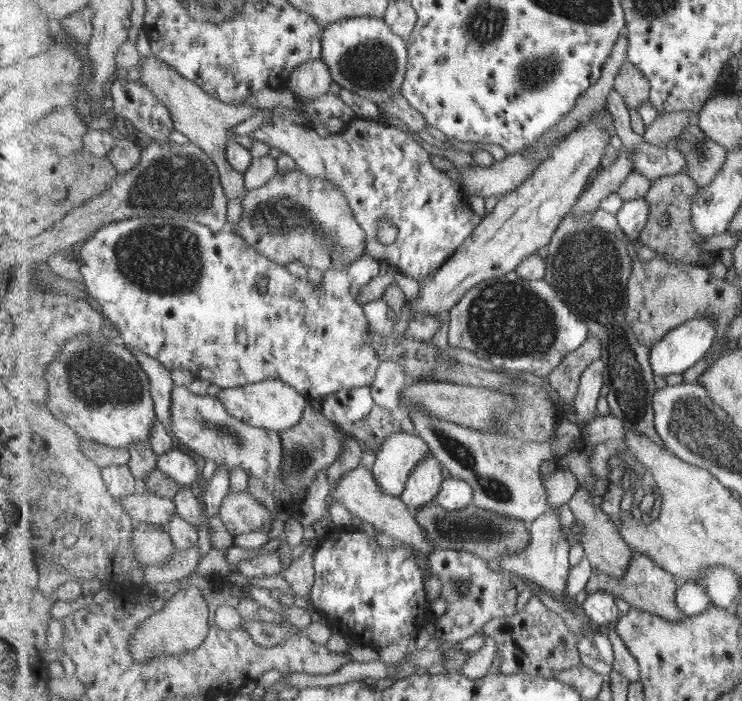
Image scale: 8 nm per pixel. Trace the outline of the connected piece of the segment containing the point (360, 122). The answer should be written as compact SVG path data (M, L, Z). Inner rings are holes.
M275 118L265 121L250 135L254 142L259 140L285 152L307 176L331 179L345 193L367 233L366 252L420 283L435 275L482 222L483 218L471 211L458 181L437 170L429 160L430 153L421 144L397 127L377 119L356 118L342 131L322 137L318 130L307 130L302 125ZM383 217L393 219L399 229L393 244L381 244L377 238Z

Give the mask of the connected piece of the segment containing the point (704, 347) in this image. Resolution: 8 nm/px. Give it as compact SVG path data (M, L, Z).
M693 318L681 326L672 329L651 347L650 362L655 376L669 376L669 374L683 374L689 368L693 368L705 354L711 350L713 340L717 340L720 331L717 328L717 320L713 318Z

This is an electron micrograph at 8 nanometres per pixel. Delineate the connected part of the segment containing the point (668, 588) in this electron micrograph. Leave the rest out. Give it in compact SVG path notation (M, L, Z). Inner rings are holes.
M635 551L633 557L628 574L622 580L616 580L607 575L609 582L605 590L613 597L624 600L631 608L634 607L655 616L663 616L663 618L675 620L675 622L688 618L689 615L683 613L677 605L677 588L679 586L675 582L675 576L658 566L647 554Z

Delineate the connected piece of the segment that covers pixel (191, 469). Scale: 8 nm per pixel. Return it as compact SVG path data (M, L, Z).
M173 448L167 454L158 456L157 468L179 481L179 484L189 486L200 479L197 458L185 448Z

